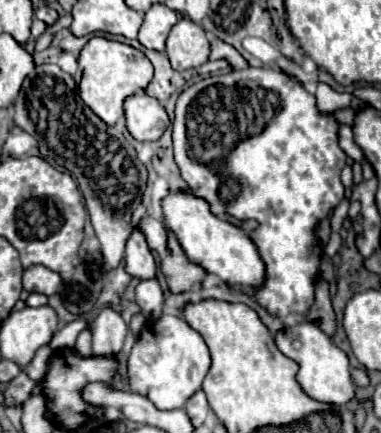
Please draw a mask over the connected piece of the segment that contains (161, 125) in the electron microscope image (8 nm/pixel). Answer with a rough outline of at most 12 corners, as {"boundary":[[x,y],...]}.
{"boundary":[[144,92],[124,100],[134,140],[158,140],[170,124]]}

